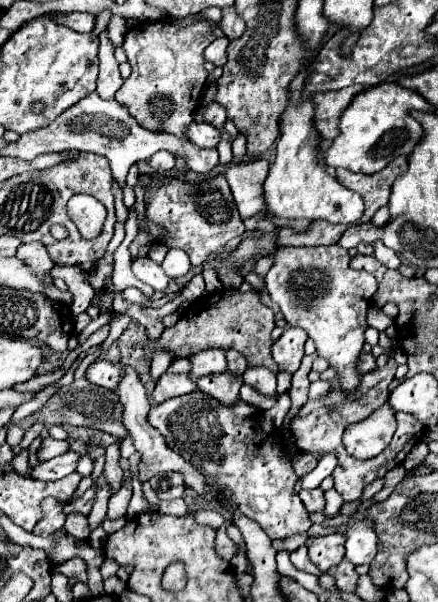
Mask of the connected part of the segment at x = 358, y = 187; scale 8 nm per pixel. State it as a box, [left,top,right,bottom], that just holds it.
[336,156,408,224]

